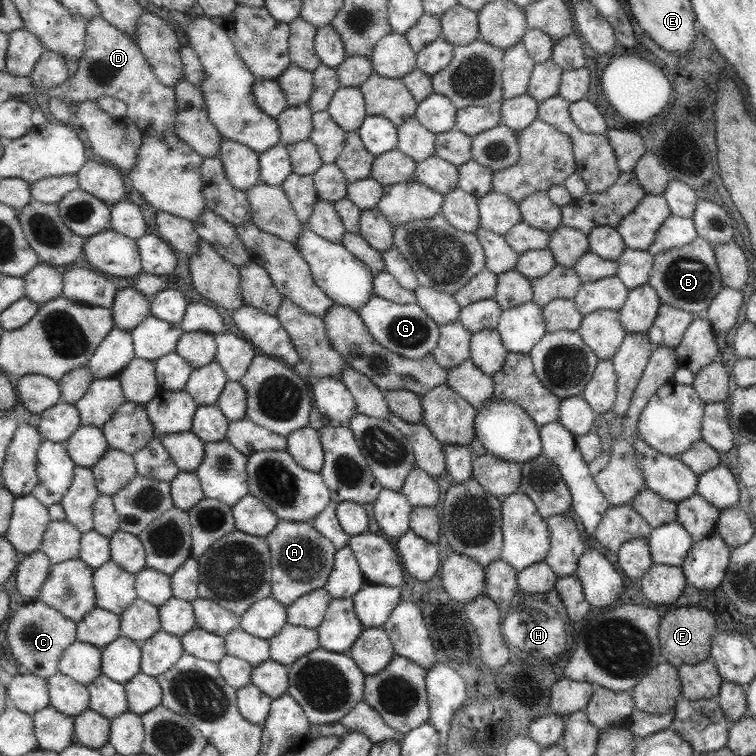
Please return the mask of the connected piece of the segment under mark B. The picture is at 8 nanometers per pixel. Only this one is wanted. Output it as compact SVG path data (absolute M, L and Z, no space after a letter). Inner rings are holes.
M695 237L689 244L654 254L652 256L652 267L646 283L656 292L661 303L691 314L706 310L710 300L722 287L714 250L701 237Z

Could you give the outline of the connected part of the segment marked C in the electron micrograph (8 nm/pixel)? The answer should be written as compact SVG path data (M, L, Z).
M26 600L11 616L8 629L6 630L10 652L14 658L22 664L30 673L48 679L60 672L59 663L62 656L66 654L66 648L78 640L78 623L67 618L57 608L51 608L43 601Z

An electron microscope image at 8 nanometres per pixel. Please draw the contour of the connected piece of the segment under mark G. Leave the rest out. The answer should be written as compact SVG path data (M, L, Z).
M374 294L369 302L360 308L358 314L366 322L370 334L384 348L389 348L391 352L397 352L400 356L410 360L418 360L432 355L435 348L438 348L440 340L440 327L435 320L427 315L426 310L415 304L397 304L392 300L385 300L381 296Z

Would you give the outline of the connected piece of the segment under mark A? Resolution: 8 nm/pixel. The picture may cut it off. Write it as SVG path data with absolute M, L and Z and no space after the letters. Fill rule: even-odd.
M293 520L279 521L277 527L266 536L270 543L273 565L274 598L286 607L316 589L322 589L334 571L338 549L312 523Z

